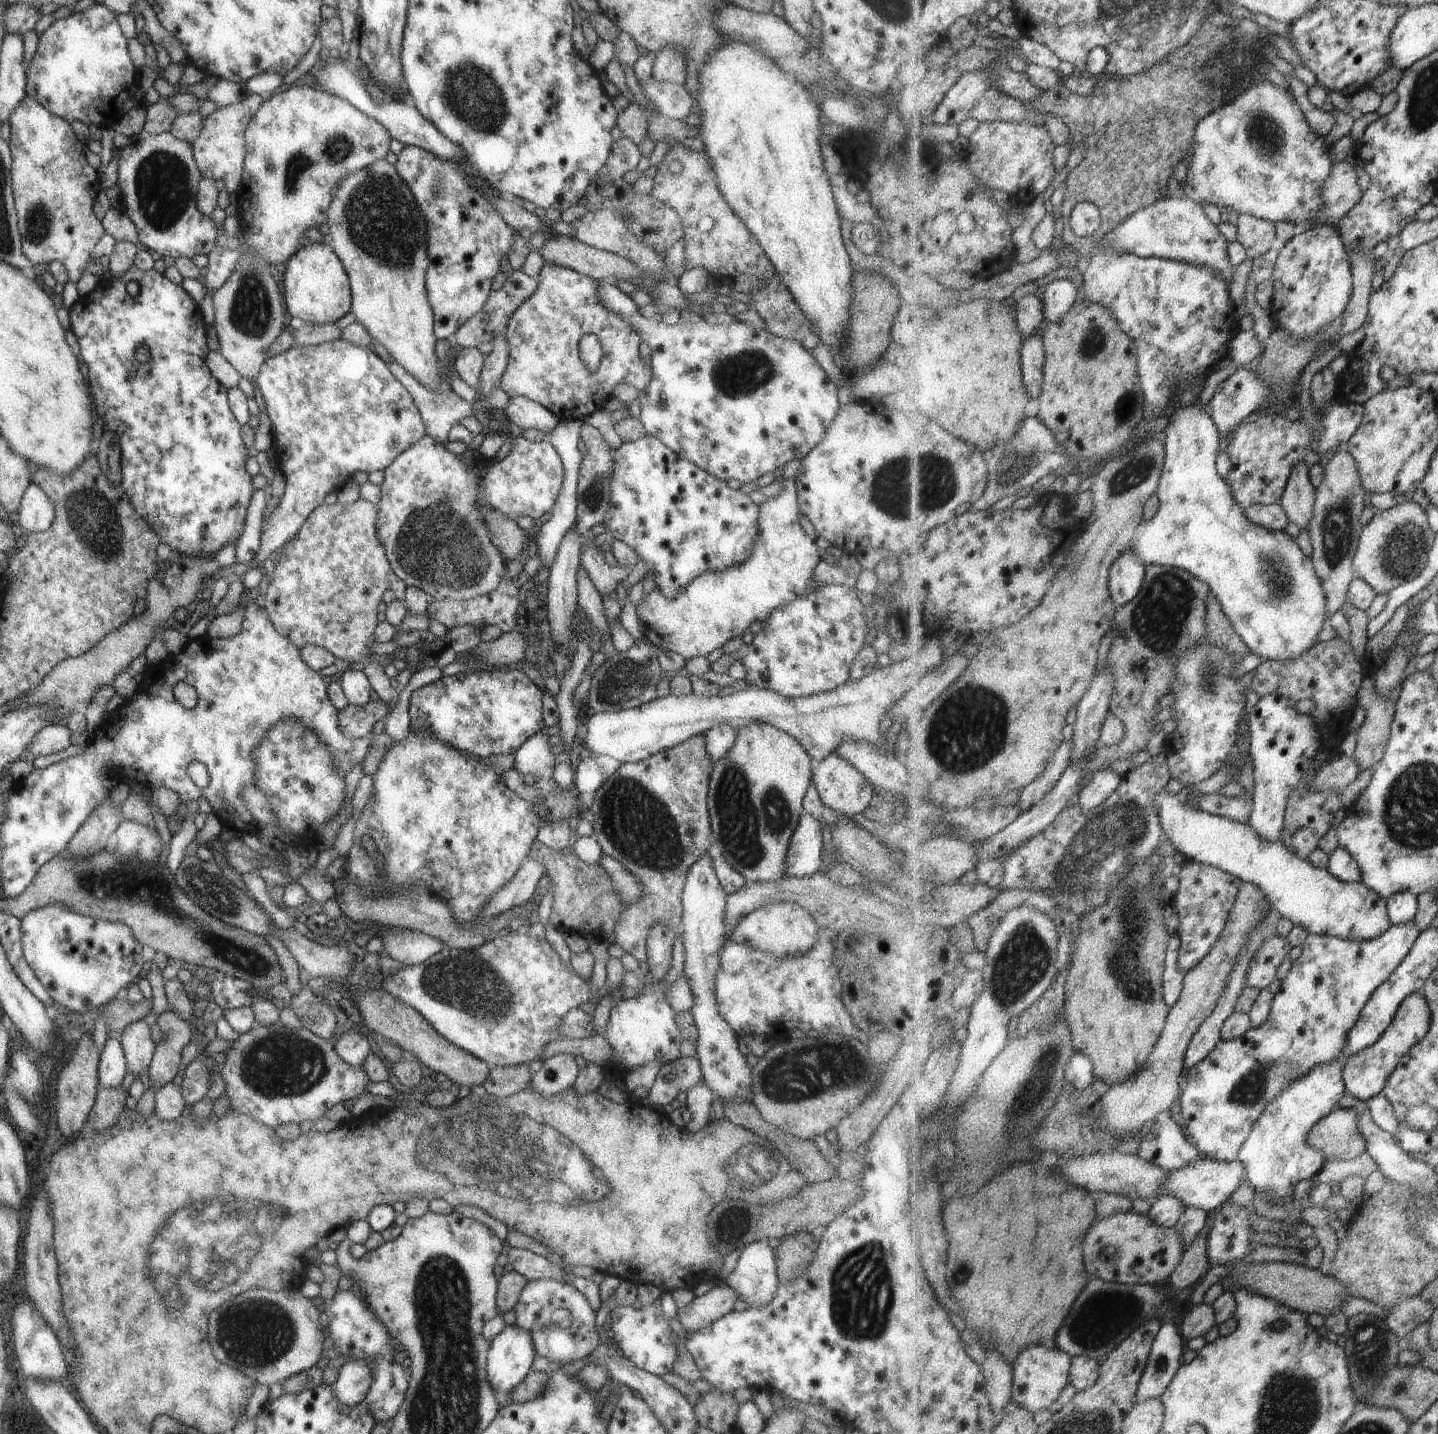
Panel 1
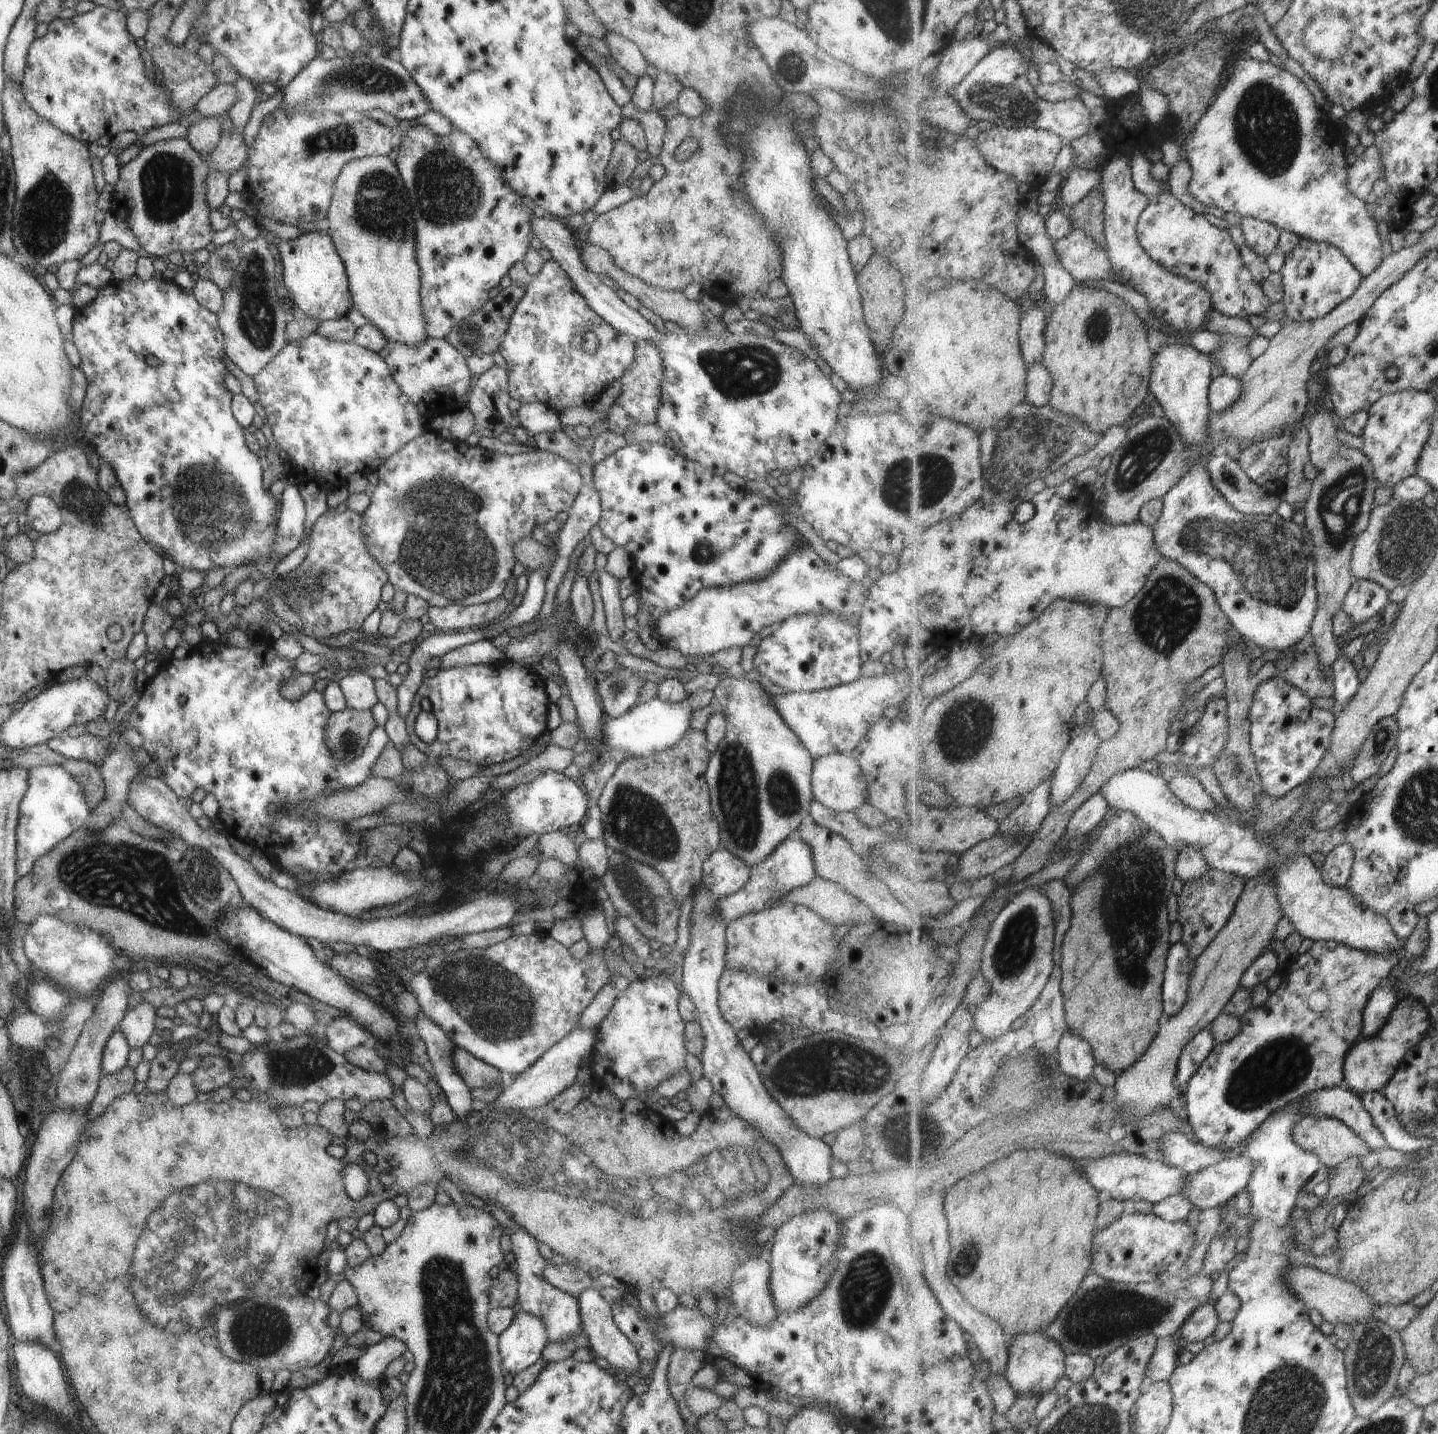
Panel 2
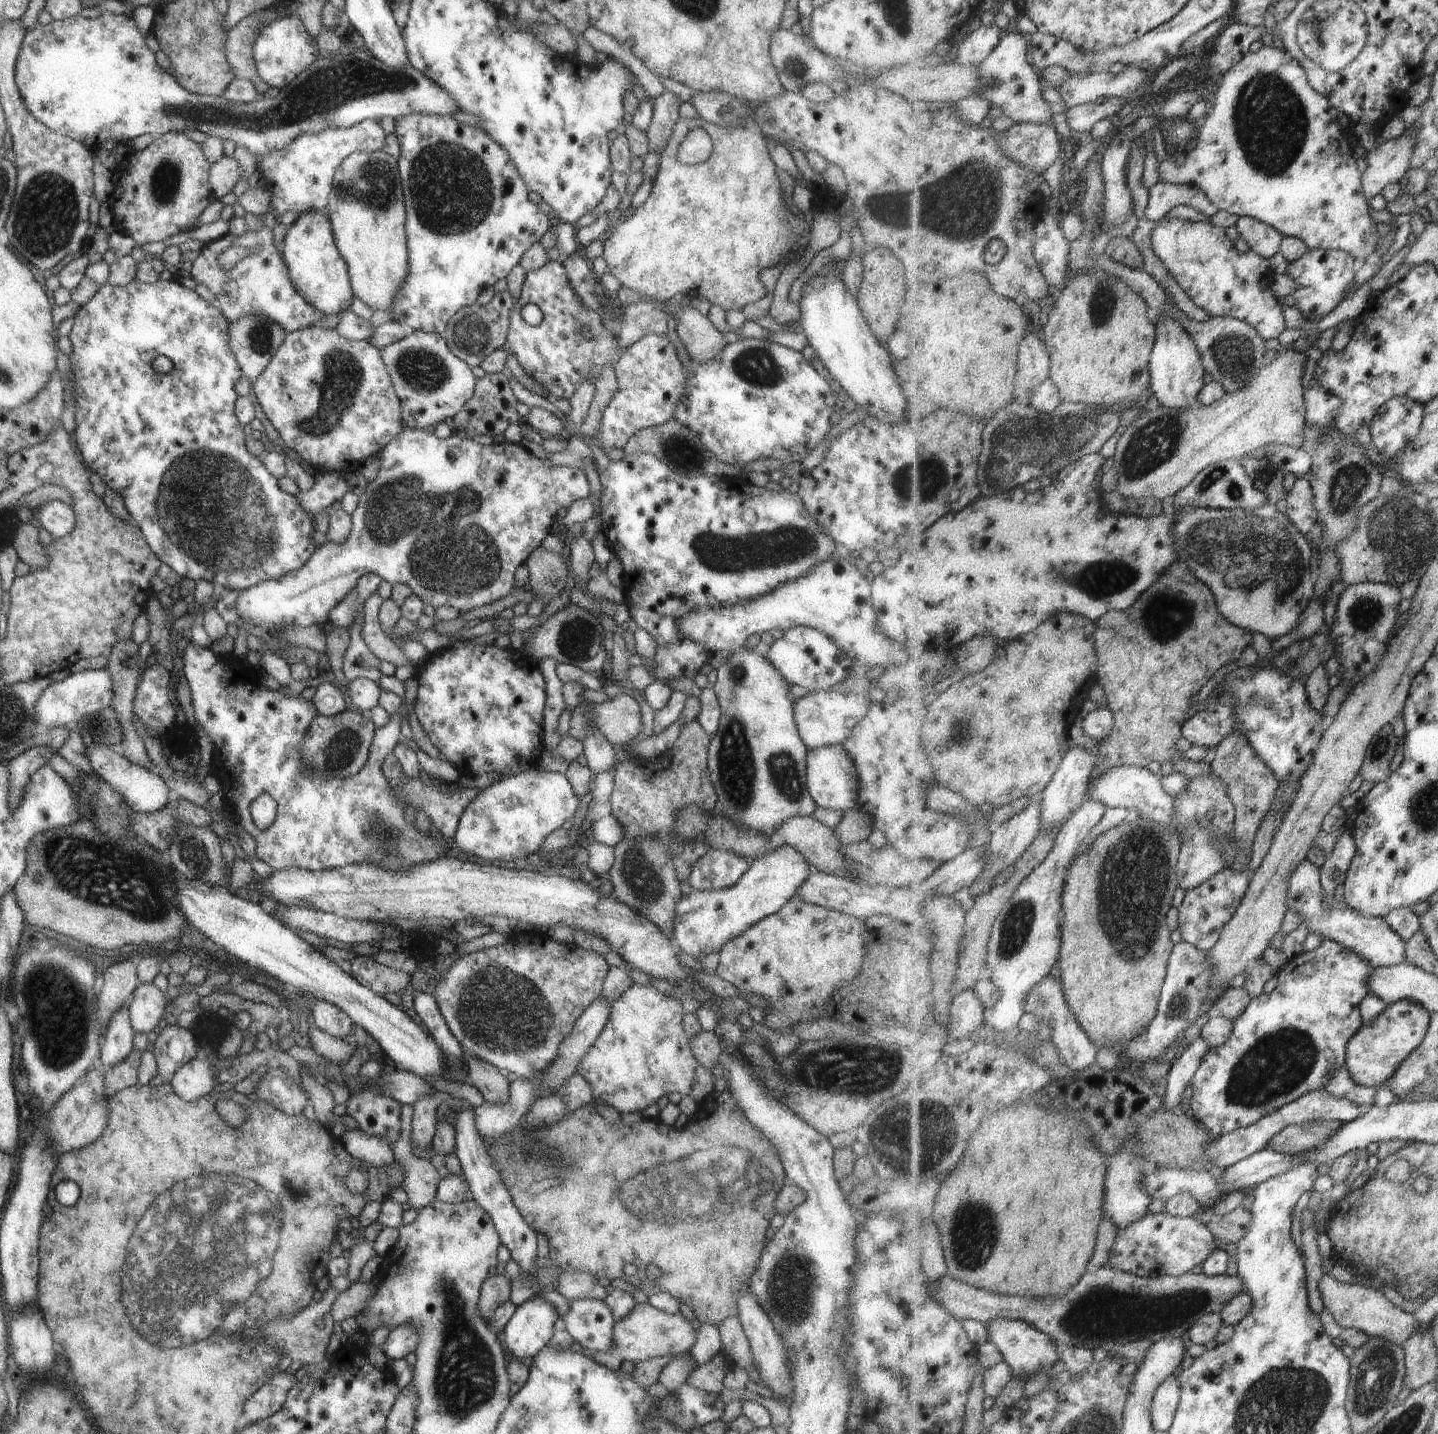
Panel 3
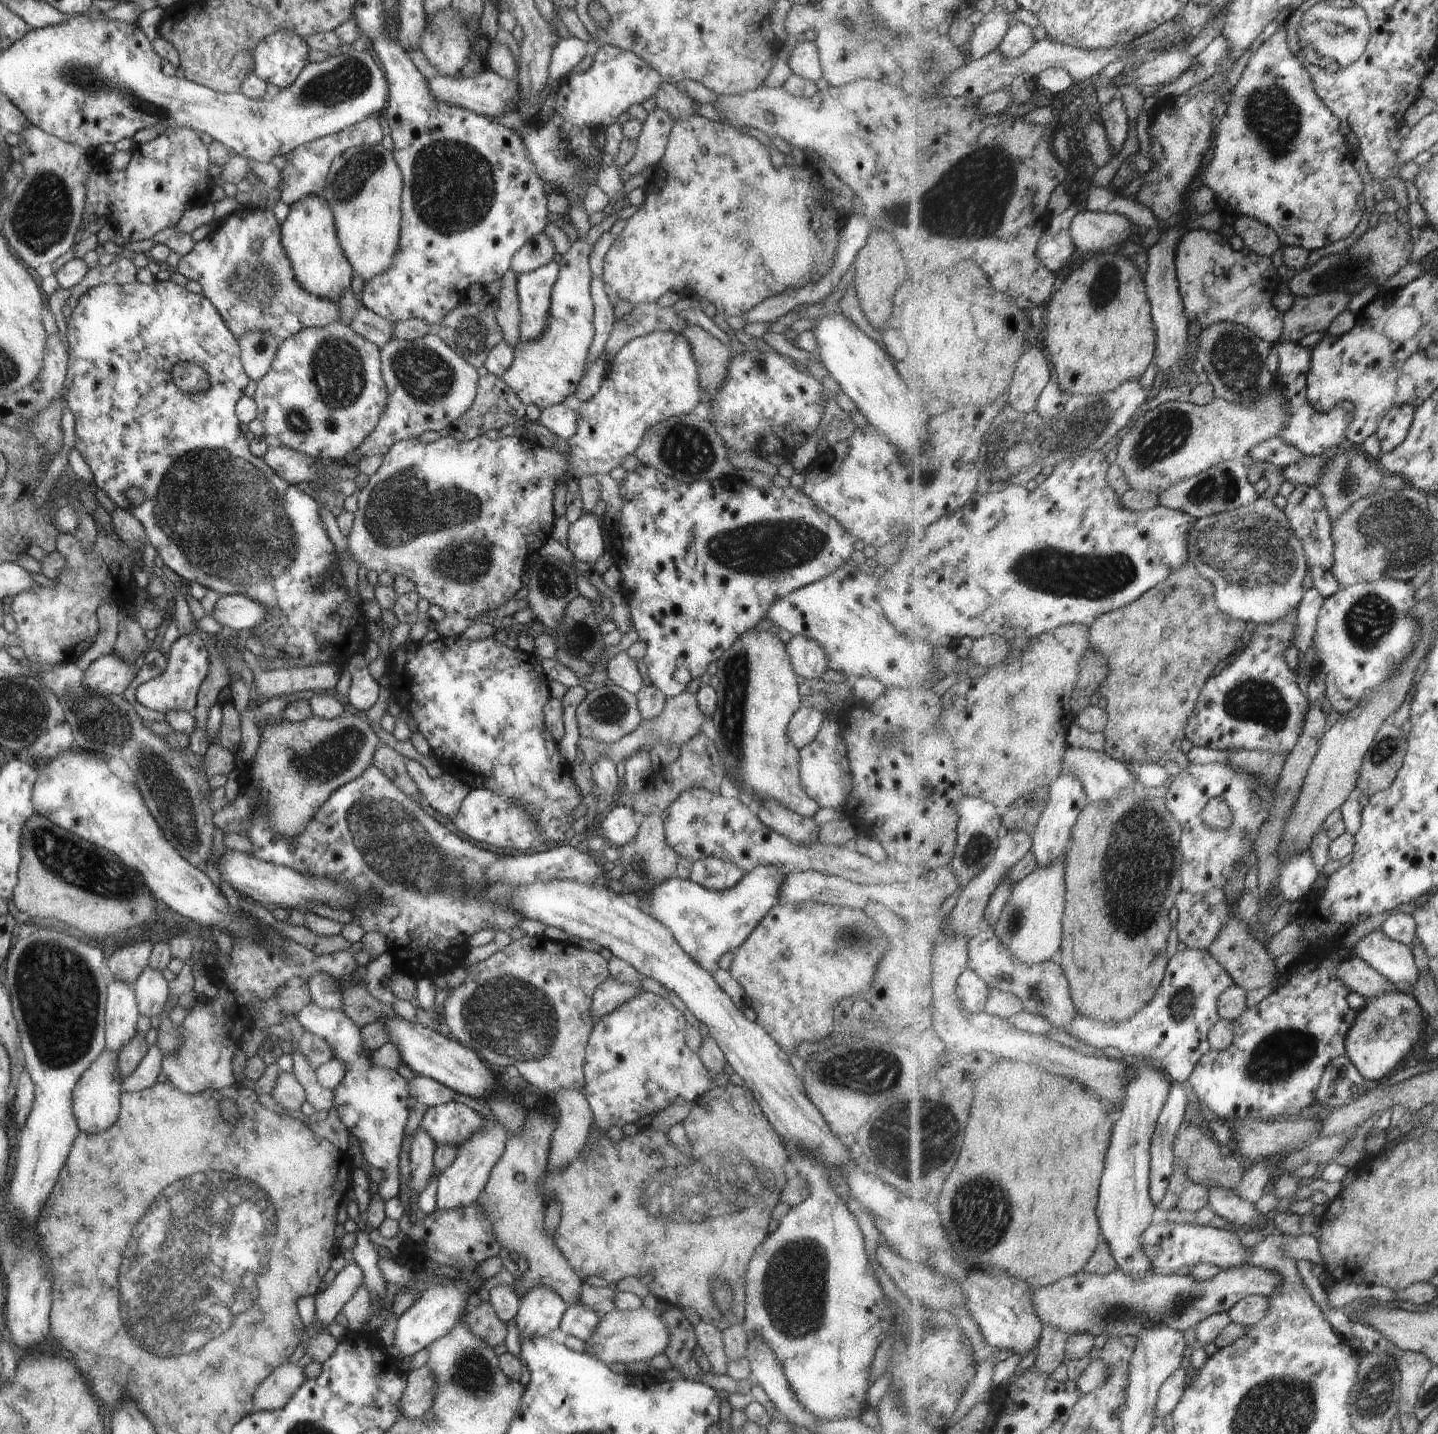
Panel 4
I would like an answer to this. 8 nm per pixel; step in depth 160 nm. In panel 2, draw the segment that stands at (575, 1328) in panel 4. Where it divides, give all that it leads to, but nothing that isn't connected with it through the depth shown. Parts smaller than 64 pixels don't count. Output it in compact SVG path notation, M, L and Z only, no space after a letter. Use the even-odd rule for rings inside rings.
M598 1287L583 1289L576 1296L579 1307L579 1318L582 1326L583 1335L587 1336L589 1341L589 1350L594 1356L605 1358L613 1367L613 1371L618 1368L626 1371L627 1375L636 1373L640 1360L633 1348L633 1345L623 1333L617 1328L615 1321L612 1319L612 1310L610 1305L599 1295Z

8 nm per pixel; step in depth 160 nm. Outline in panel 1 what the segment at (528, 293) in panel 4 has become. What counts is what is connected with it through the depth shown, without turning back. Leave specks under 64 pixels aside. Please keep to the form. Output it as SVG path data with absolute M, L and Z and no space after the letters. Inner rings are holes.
M547 261L535 277L538 284L536 290L513 311L501 334L508 344L508 359L498 386L507 396L524 396L544 406L559 419L583 420L593 411L603 409L615 384L625 382L639 391L649 382L651 367L639 360L639 335L619 315L601 306L596 295L598 282L595 279ZM589 333L597 336L603 350L599 364L592 371L578 355L578 340Z

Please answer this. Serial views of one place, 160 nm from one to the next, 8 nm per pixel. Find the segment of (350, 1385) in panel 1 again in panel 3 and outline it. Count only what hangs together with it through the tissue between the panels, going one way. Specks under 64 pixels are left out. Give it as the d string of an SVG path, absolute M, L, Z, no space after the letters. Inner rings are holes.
M405 1324L390 1330L385 1343L378 1348L389 1361L395 1361L403 1359L409 1353L414 1353L417 1342L419 1342L417 1328L411 1324Z

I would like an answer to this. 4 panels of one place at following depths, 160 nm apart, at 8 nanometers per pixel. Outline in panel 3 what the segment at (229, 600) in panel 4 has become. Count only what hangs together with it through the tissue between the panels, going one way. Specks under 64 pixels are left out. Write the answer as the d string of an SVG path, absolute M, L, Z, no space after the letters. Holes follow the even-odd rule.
M404 428L397 438L393 438L379 454L380 464L379 472L375 480L371 480L365 491L358 498L358 504L350 515L350 534L349 538L343 544L328 545L322 542L315 552L305 560L305 564L297 570L289 570L285 574L281 574L279 578L267 578L262 582L257 582L254 586L240 592L235 600L235 610L238 618L242 618L245 623L265 624L265 626L279 626L279 624L292 624L299 627L311 626L311 624L323 624L327 621L327 612L341 601L341 598L351 588L354 583L360 579L361 574L372 573L377 574L378 578L385 580L391 585L404 584L415 594L424 604L429 605L433 609L441 606L449 606L456 609L461 614L466 613L472 608L491 604L491 602L500 599L509 594L513 587L513 578L516 569L524 564L531 550L540 545L545 534L550 533L551 525L557 520L556 514L560 508L567 509L571 502L579 498L588 498L589 486L585 474L581 469L571 466L547 466L541 460L532 456L520 444L489 444L489 446L480 446L471 439L452 434L445 440L440 440L434 434L429 434L425 429L409 429ZM451 515L451 524L439 524L441 520Z

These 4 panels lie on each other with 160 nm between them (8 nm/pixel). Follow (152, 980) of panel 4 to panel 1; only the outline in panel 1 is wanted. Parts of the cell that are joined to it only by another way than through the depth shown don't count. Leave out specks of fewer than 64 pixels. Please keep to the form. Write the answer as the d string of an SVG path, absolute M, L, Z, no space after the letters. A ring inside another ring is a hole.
M143 1019L130 1022L119 1036L123 1054L126 1060L126 1072L131 1072L139 1078L139 1072L150 1063L154 1042L149 1037L149 1026Z

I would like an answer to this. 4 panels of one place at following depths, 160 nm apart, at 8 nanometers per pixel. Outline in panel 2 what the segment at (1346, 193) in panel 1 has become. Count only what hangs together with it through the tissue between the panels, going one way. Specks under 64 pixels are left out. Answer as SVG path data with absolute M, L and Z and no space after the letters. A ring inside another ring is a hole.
M1371 145L1350 166L1350 189L1361 199L1369 202L1377 180L1386 178L1382 152L1377 145Z

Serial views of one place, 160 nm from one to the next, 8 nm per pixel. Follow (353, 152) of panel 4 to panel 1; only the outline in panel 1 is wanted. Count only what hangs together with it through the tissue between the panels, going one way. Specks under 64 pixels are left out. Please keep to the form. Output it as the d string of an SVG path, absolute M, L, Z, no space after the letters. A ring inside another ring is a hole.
M384 158L377 159L370 165L347 173L338 182L334 199L326 208L326 224L329 230L327 242L348 276L350 313L365 327L373 342L383 345L394 362L399 363L420 385L430 391L449 390L434 351L437 339L433 334L433 315L424 285L428 265L426 224L419 205L394 165Z

